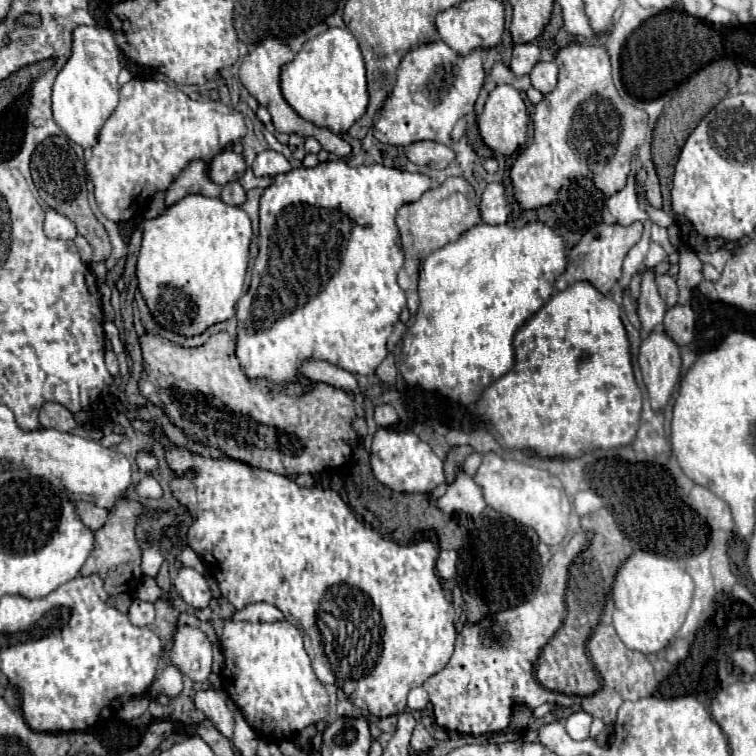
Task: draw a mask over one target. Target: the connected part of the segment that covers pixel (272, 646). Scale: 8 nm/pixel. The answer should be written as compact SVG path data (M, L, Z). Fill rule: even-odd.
M229 621L219 641L225 657L223 675L229 677L223 679L223 685L245 721L265 739L285 739L327 715L325 685L315 677L311 659L303 649L301 631L293 623Z

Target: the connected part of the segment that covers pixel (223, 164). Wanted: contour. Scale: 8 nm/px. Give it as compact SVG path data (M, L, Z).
M227 149L213 157L209 165L209 177L213 177L213 181L217 181L219 185L225 185L229 181L241 179L245 175L245 169L247 169L247 163L243 155L237 155L231 149Z

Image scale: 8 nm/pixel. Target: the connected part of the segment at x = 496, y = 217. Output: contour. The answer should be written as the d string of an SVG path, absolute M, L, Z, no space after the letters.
M489 183L487 185L487 189L481 195L479 209L481 209L481 219L489 221L489 225L499 225L509 219L511 205L507 203L503 183Z

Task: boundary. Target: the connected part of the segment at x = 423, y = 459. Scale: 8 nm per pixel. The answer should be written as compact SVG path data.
M379 427L371 443L371 469L379 483L391 487L393 491L421 493L433 491L445 481L443 461L433 453L433 449L421 441L413 431L399 431L393 427Z

